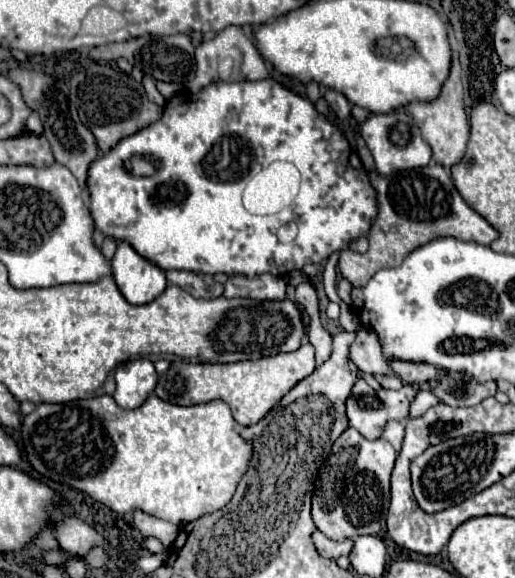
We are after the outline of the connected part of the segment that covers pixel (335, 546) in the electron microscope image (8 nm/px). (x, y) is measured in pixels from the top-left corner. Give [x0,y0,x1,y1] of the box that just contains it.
[313,530,353,558]

